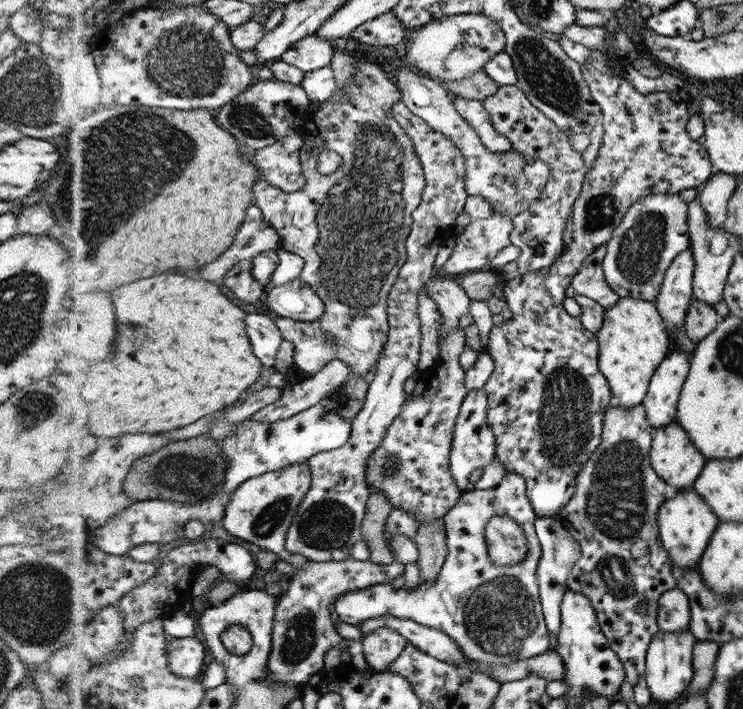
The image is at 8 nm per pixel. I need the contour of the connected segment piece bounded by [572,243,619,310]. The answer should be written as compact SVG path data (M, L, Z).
M606 243L584 260L579 272L572 278L572 288L581 296L596 301L602 308L610 309L619 302L619 295L608 286L603 271L603 261L607 255Z

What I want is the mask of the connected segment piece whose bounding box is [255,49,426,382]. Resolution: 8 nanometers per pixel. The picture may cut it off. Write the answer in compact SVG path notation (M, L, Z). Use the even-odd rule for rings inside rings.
M337 51L329 64L334 71L335 82L337 88L333 92L333 96L328 98L325 102L318 104L314 109L310 110L307 115L306 123L304 124L303 132L305 137L305 147L301 153L303 162L303 169L308 177L307 185L298 192L286 192L280 187L274 187L271 182L264 178L255 185L255 199L257 206L263 211L263 218L282 236L281 247L289 252L302 256L307 264L301 277L302 281L310 284L315 292L320 294L320 299L324 303L324 312L320 320L316 322L302 322L298 319L278 316L275 321L282 329L285 339L293 342L295 345L295 363L294 366L300 369L299 380L297 382L304 382L307 378L318 374L324 365L330 361L339 359L350 367L350 374L348 378L354 376L361 376L370 378L376 370L376 363L379 362L380 354L383 353L385 344L389 337L389 314L387 313L388 294L391 293L392 286L396 283L396 278L399 277L400 269L403 268L404 263L407 262L407 246L406 241L411 235L411 226L414 225L414 212L420 204L422 204L423 190L426 188L426 175L423 171L423 163L419 161L419 155L415 153L414 142L407 135L407 131L403 129L402 124L396 119L393 105L401 101L402 94L399 87L394 85L387 74L384 73L380 65L365 59L364 57L356 57L344 51ZM323 148L333 150L340 154L343 158L340 168L334 174L323 175L320 174L319 158L320 151Z

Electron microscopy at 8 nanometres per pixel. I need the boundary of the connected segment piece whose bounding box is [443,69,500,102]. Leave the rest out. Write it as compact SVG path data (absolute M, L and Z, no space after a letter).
M485 69L472 73L466 78L456 81L445 81L443 83L447 92L452 96L468 98L470 100L483 101L499 89L499 84L494 82Z

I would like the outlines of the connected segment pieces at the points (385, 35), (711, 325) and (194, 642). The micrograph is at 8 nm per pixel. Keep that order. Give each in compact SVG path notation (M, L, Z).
M392 11L373 18L370 22L364 22L354 33L347 37L359 40L366 46L397 46L401 47L407 36L406 29L398 21Z
M694 299L688 307L686 322L682 328L685 329L688 338L698 344L718 326L719 321L720 317L714 306Z
M174 638L169 650L171 669L176 674L190 679L198 679L204 674L209 648L200 638Z

